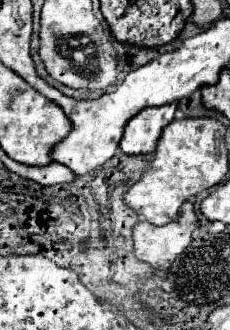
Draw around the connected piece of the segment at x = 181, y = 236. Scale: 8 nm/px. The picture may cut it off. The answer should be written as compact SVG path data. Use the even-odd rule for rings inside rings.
M186 201L178 219L158 227L148 221L140 221L134 227L134 253L140 261L152 267L164 269L192 243L192 233L198 229L198 215L194 205Z

